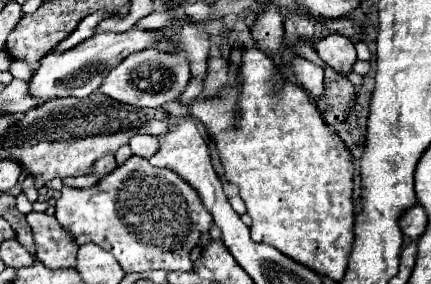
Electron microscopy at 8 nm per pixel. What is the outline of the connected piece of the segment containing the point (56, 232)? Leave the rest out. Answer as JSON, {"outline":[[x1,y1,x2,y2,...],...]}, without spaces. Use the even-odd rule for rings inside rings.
{"outline":[[30,212,26,220,36,242,36,258,48,268,74,268,78,244,74,236,60,226,56,216,46,212]]}

